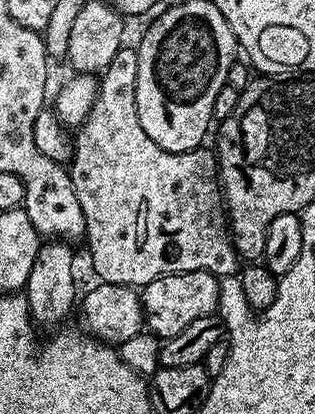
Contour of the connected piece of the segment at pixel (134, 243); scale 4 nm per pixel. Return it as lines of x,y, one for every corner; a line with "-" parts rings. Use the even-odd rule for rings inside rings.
122,48
105,70
99,74
99,85
97,87
97,99
91,108
89,115
81,123
75,134
73,144
73,156
71,165
68,167
69,175
75,188
75,196
79,196
79,208
83,208
83,220
85,221
84,241
89,242
89,258
93,261
93,270
98,275
100,281
110,282
111,284
123,284
134,288
144,288
151,284
151,280
159,280
163,276
172,274
182,274
183,272
195,272
196,270
206,270
218,276
224,274
238,273
239,259
237,250
233,246
233,240
229,233
227,221
227,211
223,201
221,183
219,181
219,171
217,168
217,156
212,149
198,148
187,152
167,152
161,150
147,132
143,132
143,124
139,124
137,115
137,105
131,96
131,67
137,61
137,51
133,48

